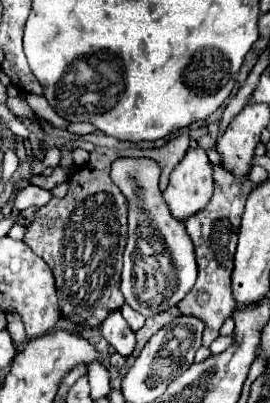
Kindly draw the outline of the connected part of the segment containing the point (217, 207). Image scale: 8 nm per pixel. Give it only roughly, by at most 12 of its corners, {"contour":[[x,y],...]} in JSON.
{"contour":[[219,165],[205,211],[185,221],[199,277],[177,305],[203,345],[237,307],[231,271],[253,185]]}

